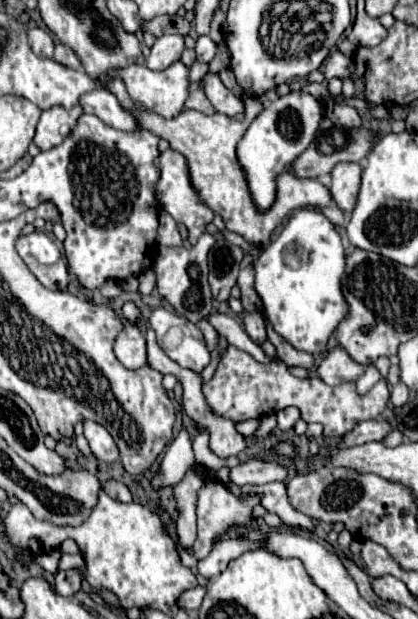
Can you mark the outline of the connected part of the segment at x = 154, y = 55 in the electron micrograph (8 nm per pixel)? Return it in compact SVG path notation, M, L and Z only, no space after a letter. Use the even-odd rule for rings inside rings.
M162 35L156 39L156 43L150 49L150 55L146 59L146 67L152 71L162 71L174 61L180 59L184 51L184 37L182 35Z

